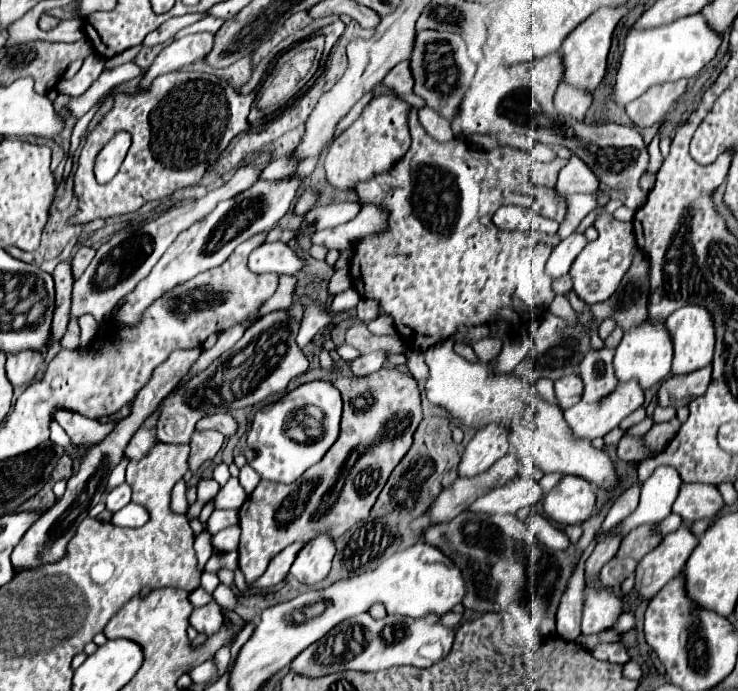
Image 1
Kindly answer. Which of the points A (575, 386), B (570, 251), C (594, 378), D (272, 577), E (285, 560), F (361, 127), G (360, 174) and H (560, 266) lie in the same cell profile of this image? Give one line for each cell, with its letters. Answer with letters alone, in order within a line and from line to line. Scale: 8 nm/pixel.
A
B H
C
D E
F G

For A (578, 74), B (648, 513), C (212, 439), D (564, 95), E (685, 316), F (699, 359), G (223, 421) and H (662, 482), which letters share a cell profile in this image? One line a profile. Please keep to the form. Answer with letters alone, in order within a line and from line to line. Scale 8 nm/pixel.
A
B H
C
D
E F
G

